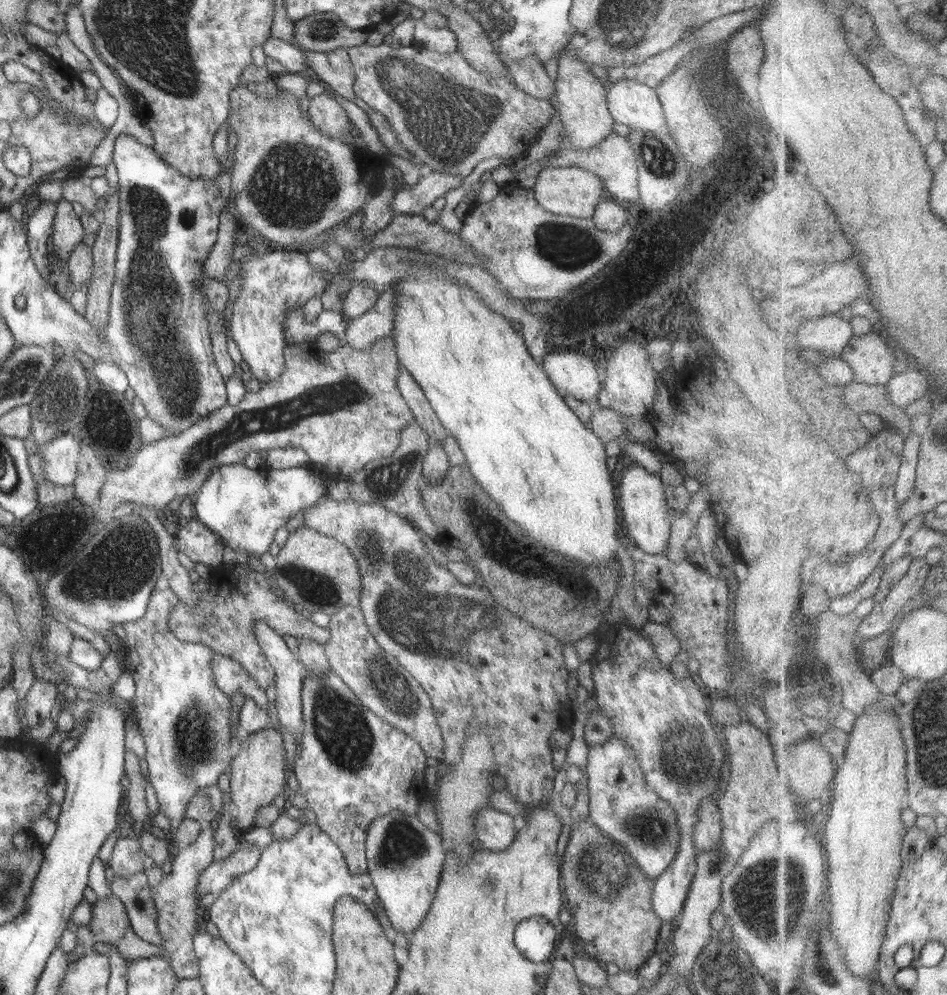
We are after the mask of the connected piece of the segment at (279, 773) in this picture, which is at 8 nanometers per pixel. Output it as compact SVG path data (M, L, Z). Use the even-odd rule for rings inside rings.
M274 727L250 733L242 743L241 750L234 755L231 770L228 772L235 826L244 829L254 827L258 809L272 803L276 796L288 793L284 754L284 738L280 730Z

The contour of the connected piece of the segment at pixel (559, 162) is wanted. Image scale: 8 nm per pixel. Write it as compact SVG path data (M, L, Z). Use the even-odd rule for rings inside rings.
M610 133L600 145L590 148L590 150L572 151L567 148L561 148L558 152L554 152L552 158L542 161L544 167L563 167L563 166L577 166L584 170L589 170L592 174L598 176L603 180L608 192L612 196L616 196L619 202L630 202L630 204L641 204L638 200L638 180L640 178L639 170L637 169L637 159L630 141L620 134Z

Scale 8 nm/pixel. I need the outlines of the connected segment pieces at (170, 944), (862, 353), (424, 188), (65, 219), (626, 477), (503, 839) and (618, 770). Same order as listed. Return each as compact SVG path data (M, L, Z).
M210 820L201 823L201 831L198 838L181 849L175 849L172 855L172 871L163 876L162 882L151 886L152 900L158 911L157 925L163 942L158 948L163 948L168 954L166 958L172 972L180 979L198 979L199 964L198 957L193 949L193 936L197 932L196 909L200 906L200 900L195 892L198 877L203 870L206 870L214 861L214 826Z
M874 332L852 338L842 356L856 371L856 381L866 384L887 385L895 376L894 348Z
M432 171L421 176L410 190L400 190L391 198L391 209L398 214L420 215L436 199L444 197L449 190L458 187L466 176L453 176L444 172Z
M64 199L56 203L57 209L53 220L49 254L58 256L62 263L66 263L75 244L81 242L86 235L79 216L72 209L72 203Z
M631 463L622 472L618 484L620 512L622 512L625 531L634 538L636 545L646 554L658 555L667 552L673 518L670 516L672 510L666 503L664 486L659 474L648 472L638 463Z
M492 807L481 808L475 814L473 827L477 845L493 851L507 849L517 835L514 817Z
M618 737L589 746L585 769L589 819L608 838L626 849L648 878L655 880L666 872L679 851L681 834L673 806L644 780L635 750Z

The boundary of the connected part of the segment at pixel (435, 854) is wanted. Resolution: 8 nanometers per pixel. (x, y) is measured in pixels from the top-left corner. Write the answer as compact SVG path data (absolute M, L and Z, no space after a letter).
M393 810L377 818L365 840L367 873L396 932L410 935L426 918L445 866L441 836L420 823L417 815Z

